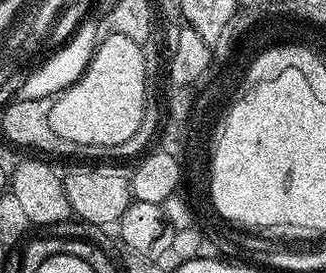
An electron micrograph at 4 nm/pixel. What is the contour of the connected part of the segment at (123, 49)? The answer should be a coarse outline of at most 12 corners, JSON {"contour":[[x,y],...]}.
{"contour":[[97,44],[51,102],[64,141],[120,145],[146,118],[143,44]]}

